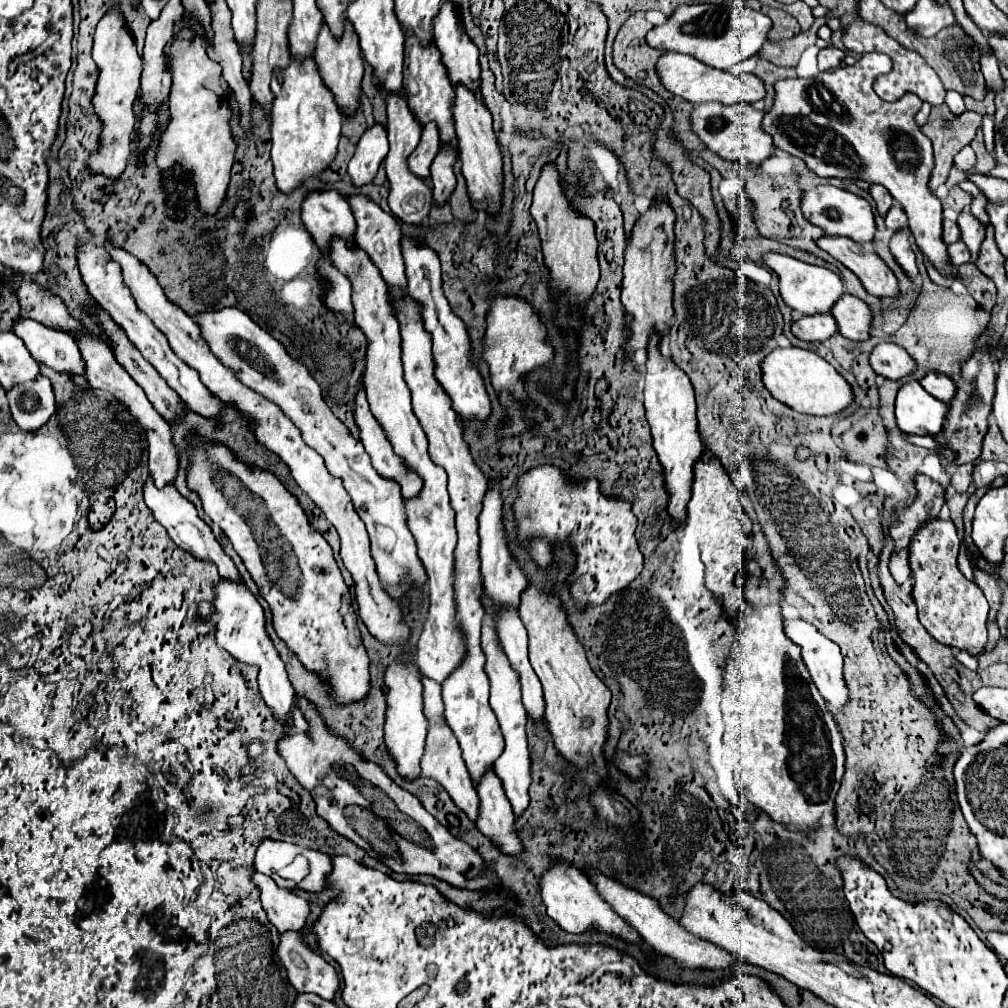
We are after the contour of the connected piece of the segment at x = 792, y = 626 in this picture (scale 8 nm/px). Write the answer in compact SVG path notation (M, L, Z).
M783 619L783 627L785 627L785 635L801 647L801 659L805 663L805 667L809 669L809 675L813 677L813 683L817 685L821 697L833 707L839 709L839 705L845 705L847 699L847 689L843 683L843 657L837 649L837 645L833 641L829 641L827 637L823 637L811 623L803 621L803 619Z

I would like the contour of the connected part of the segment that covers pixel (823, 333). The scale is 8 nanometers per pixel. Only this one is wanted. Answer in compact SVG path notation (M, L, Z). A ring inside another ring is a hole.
M831 313L803 315L793 321L791 333L803 341L827 341L833 333L837 333L837 323Z

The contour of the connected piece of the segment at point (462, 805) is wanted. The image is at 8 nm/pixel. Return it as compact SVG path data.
M423 677L423 687L425 687L423 699L425 699L425 717L429 721L429 737L427 737L427 745L425 745L425 757L421 759L421 775L433 777L435 781L439 781L445 787L445 791L449 793L449 797L453 799L453 803L475 823L479 817L479 797L477 797L473 783L469 781L469 773L465 769L465 761L461 757L457 739L453 737L449 725L445 725L445 717L443 717L445 707L443 707L443 699L441 699L441 685Z

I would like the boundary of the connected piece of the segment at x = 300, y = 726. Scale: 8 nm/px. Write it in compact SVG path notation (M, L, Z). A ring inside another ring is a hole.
M221 579L219 585L215 587L215 595L217 595L215 609L221 613L221 619L217 623L217 633L215 633L217 645L229 651L241 663L259 667L259 689L261 689L263 701L273 711L273 717L283 725L283 729L291 725L291 731L289 731L291 735L295 733L309 735L309 723L303 717L301 709L295 705L295 691L287 679L287 671L279 653L275 651L269 635L265 633L265 615L263 615L261 605L253 597L253 593L243 583L233 585Z

